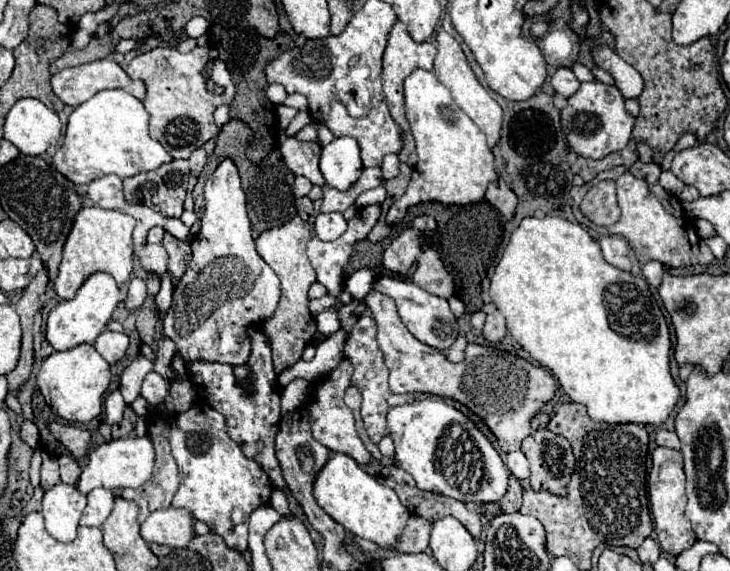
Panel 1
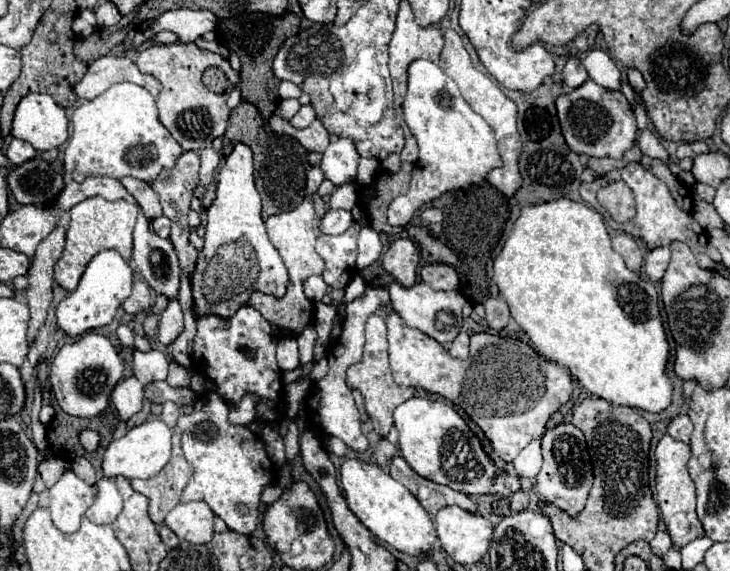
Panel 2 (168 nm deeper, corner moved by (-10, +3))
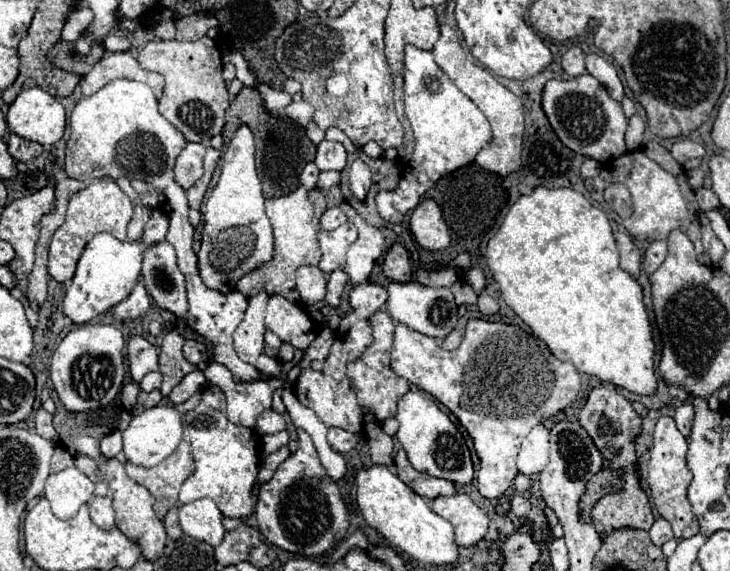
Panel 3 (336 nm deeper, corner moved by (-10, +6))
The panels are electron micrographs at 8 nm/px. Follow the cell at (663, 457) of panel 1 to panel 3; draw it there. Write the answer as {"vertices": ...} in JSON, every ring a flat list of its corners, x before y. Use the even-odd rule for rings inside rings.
{"vertices":[[661,417,653,433,653,449,651,449,647,481,651,487,651,497,657,507,657,513,671,523,675,539,687,539,699,533,699,521,691,513,691,505,687,501,687,487,691,483,691,471,685,465,685,455,687,455,687,439,677,431,673,417]]}

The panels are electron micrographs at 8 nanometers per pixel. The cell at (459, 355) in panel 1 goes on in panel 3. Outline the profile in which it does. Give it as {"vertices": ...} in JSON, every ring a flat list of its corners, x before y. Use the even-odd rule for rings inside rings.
{"vertices":[[455,329,455,331,451,331,445,339,443,339,443,349,457,349,459,345,461,345,461,341,463,341,463,329]]}

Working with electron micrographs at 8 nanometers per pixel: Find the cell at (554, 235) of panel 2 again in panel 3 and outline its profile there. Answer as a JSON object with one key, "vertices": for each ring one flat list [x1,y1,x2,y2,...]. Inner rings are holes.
{"vertices":[[537,187,537,189,533,189,531,195,521,195,517,199,517,203,509,209,497,235,487,245,487,265,493,273,493,279,499,283,499,293,505,299,505,303,525,321,525,325,529,325,529,329,549,347,549,351,557,359,571,361,579,373,587,373,591,377,597,377,601,383,623,387,635,395,647,395,647,397,657,395,657,377,655,377,655,363,653,363,655,343,653,343,653,329,651,329,649,313,647,313,647,307,643,303,643,287,637,283,637,279,633,275,629,275,627,271,623,271,619,267,619,251,615,245,615,237,613,237,607,215,601,209,597,209,595,205,591,205,581,193,577,193,573,189]]}

